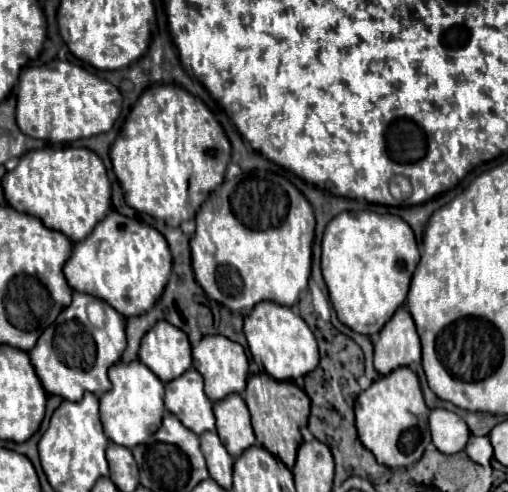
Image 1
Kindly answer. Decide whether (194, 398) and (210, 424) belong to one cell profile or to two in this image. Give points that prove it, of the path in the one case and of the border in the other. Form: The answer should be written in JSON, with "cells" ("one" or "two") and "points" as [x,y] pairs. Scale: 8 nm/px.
{"cells":"one","points":[[205,417]]}

